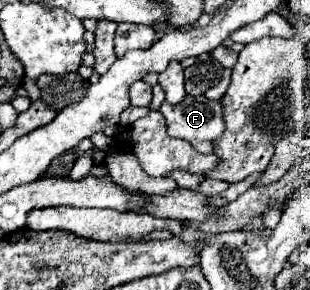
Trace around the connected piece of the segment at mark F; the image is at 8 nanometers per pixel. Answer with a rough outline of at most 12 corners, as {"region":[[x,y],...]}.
{"region":[[184,96],[158,108],[166,132],[212,142],[224,130],[222,106]]}

